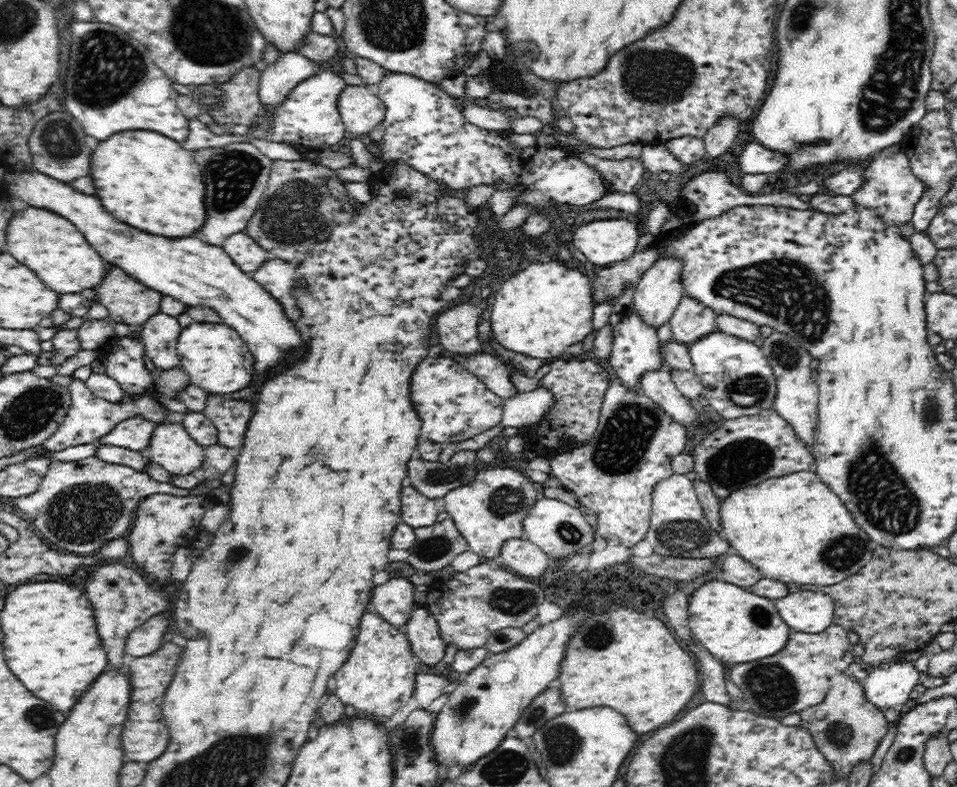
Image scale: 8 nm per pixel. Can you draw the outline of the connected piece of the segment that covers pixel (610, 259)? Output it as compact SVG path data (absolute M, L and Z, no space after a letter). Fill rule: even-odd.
M599 219L579 226L572 242L597 267L626 260L638 246L638 228L626 219Z

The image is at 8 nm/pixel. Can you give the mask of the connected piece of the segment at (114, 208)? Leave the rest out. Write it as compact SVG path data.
M128 130L100 142L92 152L96 194L120 222L171 238L190 236L206 220L205 184L192 152L158 132Z

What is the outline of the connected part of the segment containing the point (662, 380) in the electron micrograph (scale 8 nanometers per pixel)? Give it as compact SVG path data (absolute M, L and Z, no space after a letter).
M665 367L643 374L639 384L641 384L642 393L658 404L658 407L666 412L674 423L686 427L696 421L698 413L678 390L670 371Z

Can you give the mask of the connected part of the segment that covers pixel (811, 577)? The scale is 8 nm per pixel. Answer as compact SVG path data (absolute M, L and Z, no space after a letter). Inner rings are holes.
M795 472L783 477L771 478L753 487L733 492L721 502L722 536L729 543L731 551L754 564L762 576L780 580L784 584L812 584L819 589L846 580L870 562L878 546L864 530L854 524L852 514L844 502L820 482L816 473Z

